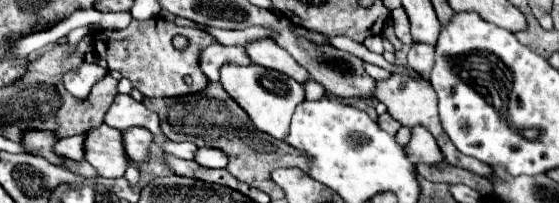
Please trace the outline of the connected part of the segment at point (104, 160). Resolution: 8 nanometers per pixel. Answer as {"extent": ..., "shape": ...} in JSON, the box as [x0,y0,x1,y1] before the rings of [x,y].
{"extent":[84,125,128,179],"shape":[[[108,125],[90,129],[84,139],[84,155],[86,161],[102,177],[115,179],[126,173],[128,161],[122,149],[122,135],[118,129],[112,129]]]}

